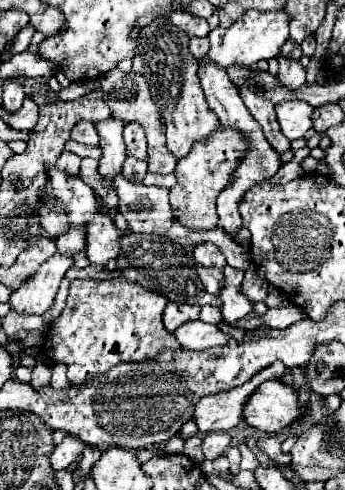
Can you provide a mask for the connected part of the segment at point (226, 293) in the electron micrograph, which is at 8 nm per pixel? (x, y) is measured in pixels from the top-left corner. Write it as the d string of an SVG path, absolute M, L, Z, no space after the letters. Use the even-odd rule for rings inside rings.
M225 265L223 273L225 273L225 285L219 293L219 297L223 301L221 313L223 313L223 321L233 327L233 325L237 325L237 321L255 313L255 309L253 309L251 301L241 293L241 281L243 281L245 273L241 269L233 269L231 265Z

